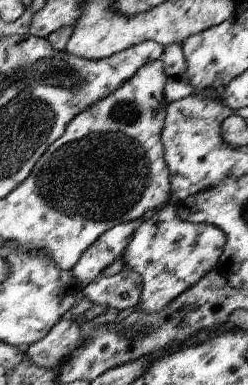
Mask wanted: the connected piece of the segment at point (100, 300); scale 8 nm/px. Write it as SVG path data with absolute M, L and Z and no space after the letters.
M124 267L114 276L98 276L92 284L83 288L83 293L90 303L124 311L136 307L143 286L141 274Z

